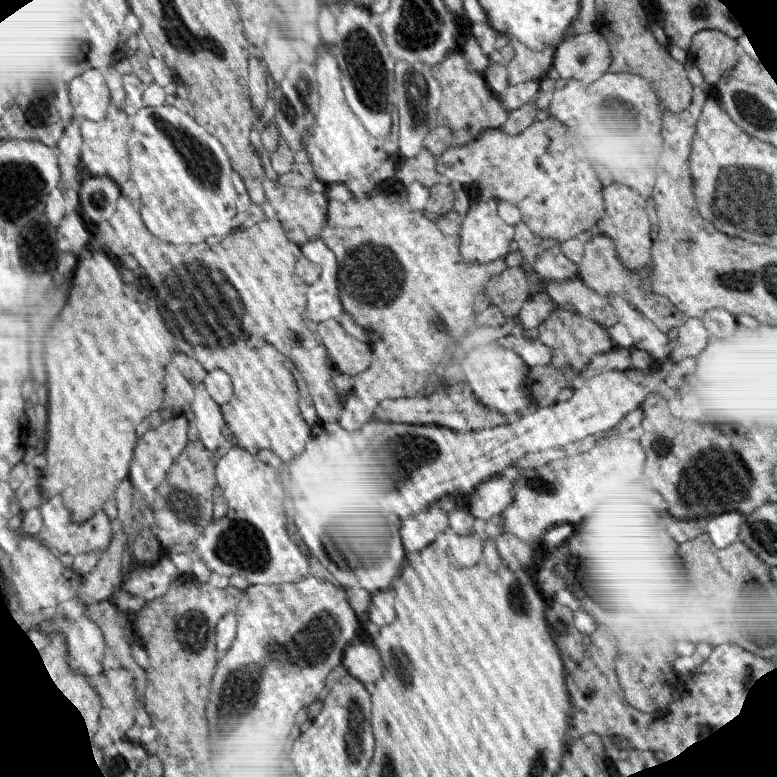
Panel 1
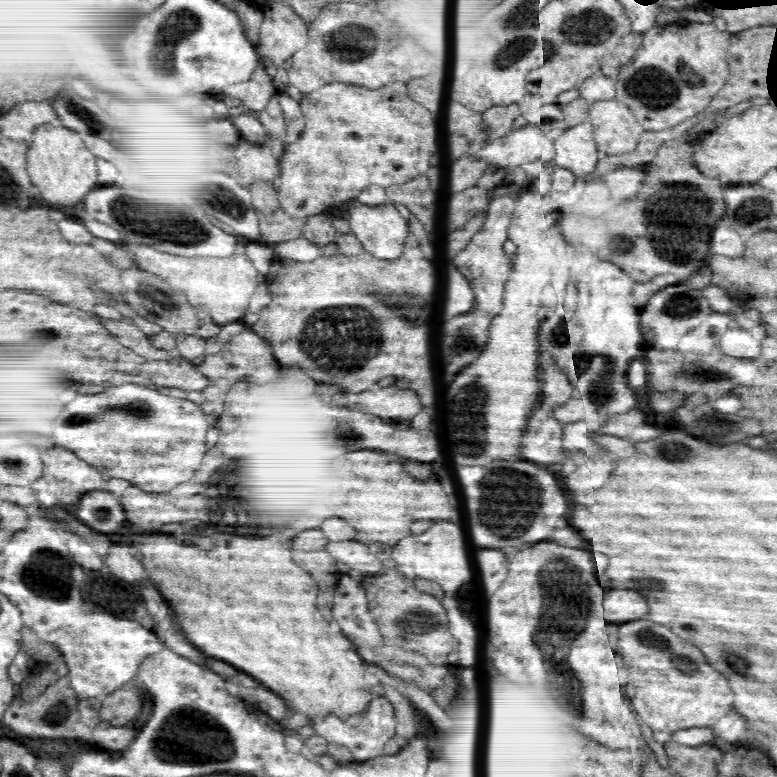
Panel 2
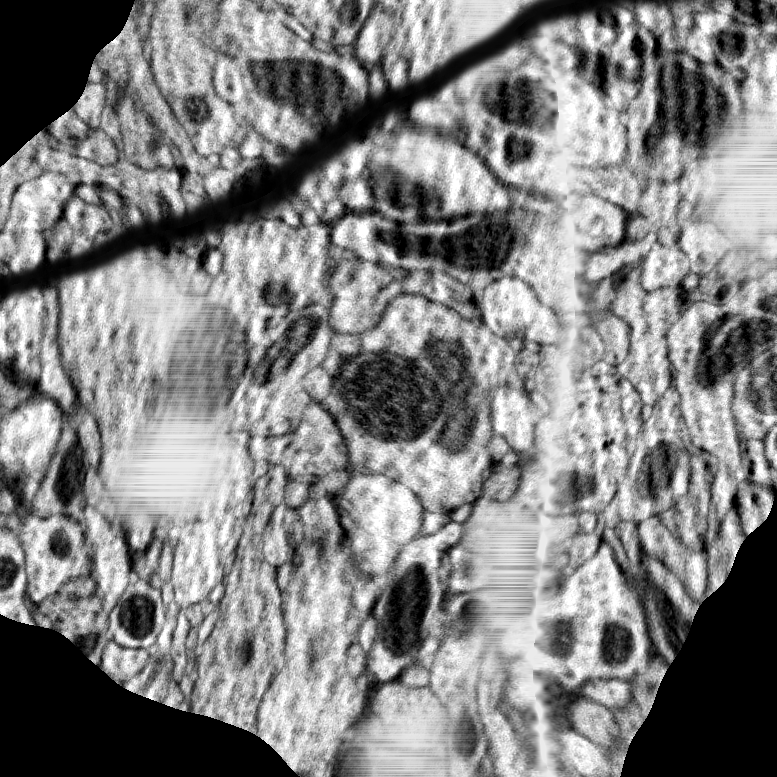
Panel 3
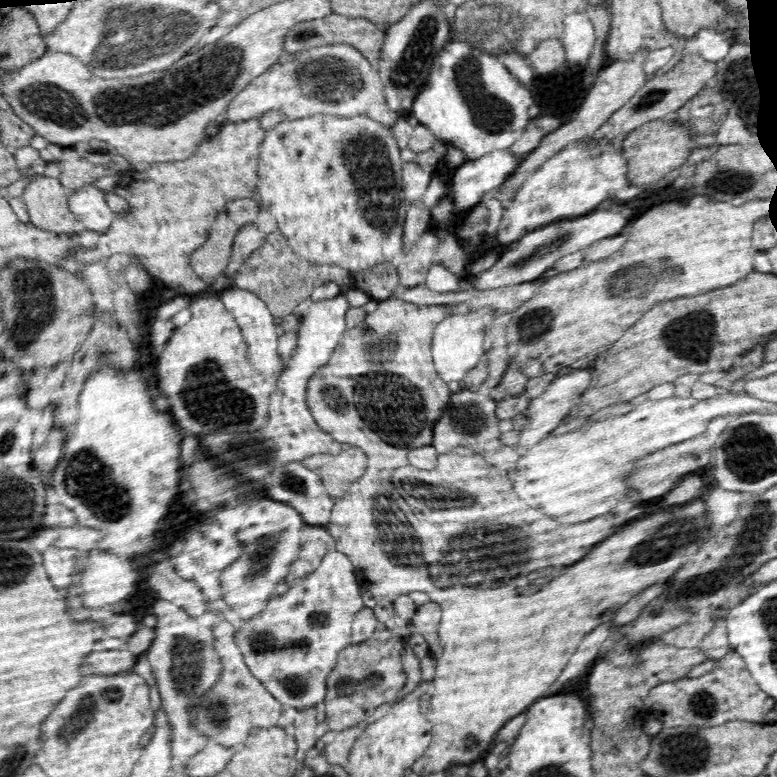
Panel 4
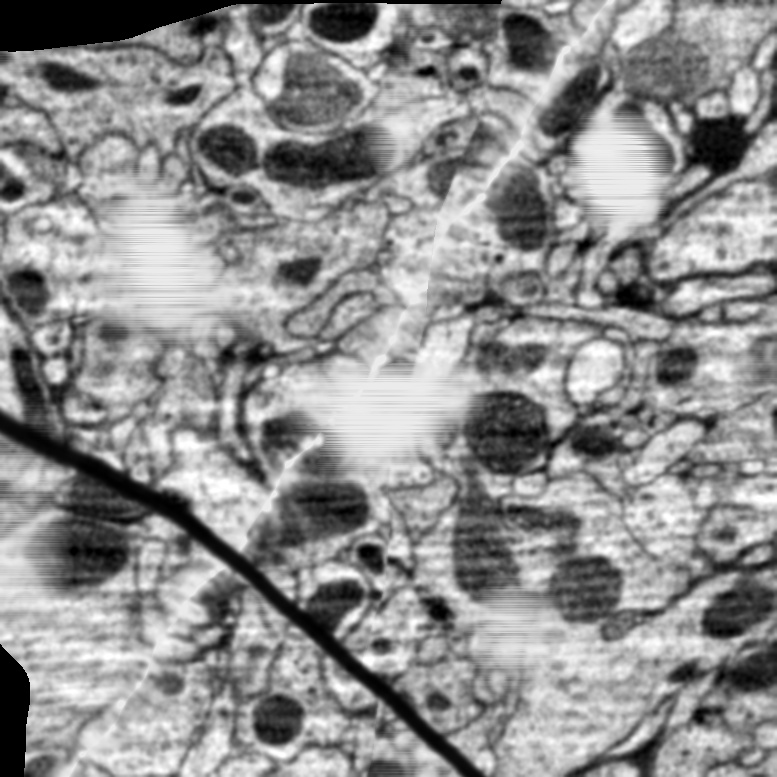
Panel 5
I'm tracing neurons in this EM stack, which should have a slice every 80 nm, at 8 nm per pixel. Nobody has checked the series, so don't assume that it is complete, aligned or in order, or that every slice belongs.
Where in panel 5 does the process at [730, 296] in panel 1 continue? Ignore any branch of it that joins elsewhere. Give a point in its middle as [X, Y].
[304, 177]

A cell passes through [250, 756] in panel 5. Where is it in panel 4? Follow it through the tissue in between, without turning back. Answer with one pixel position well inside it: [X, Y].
[216, 757]

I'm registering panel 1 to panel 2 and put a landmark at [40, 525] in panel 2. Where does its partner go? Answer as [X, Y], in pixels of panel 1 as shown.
[56, 153]

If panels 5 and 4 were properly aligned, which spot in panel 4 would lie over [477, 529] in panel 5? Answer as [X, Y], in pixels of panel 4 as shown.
[385, 498]

